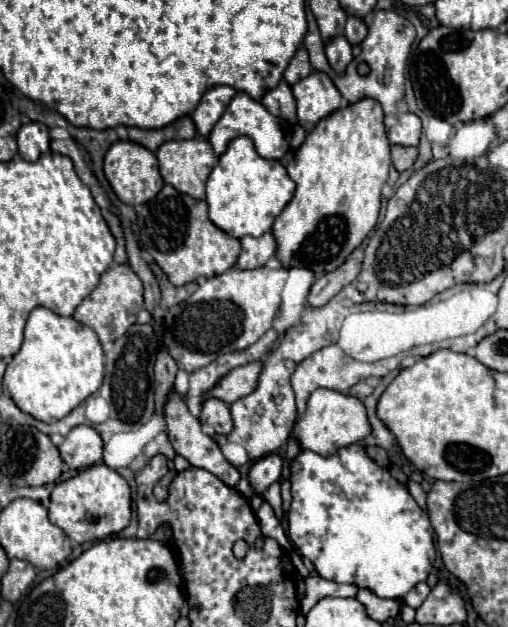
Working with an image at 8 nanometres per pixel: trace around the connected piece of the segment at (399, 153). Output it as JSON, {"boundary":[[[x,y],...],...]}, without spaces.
{"boundary":[[[392,144],[390,146],[392,150],[392,164],[398,172],[404,172],[404,170],[410,170],[416,156],[418,156],[418,148],[402,148],[402,146],[396,146]]]}

